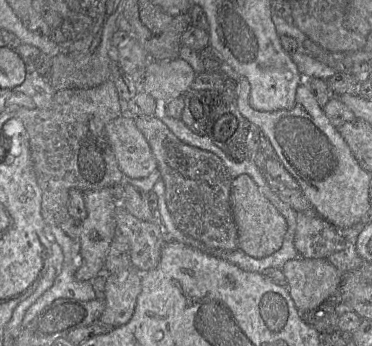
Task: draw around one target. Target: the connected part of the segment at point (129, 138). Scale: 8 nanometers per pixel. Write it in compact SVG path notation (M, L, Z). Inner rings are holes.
M123 114L111 120L106 124L105 132L126 178L146 178L157 169L157 162L134 117Z

